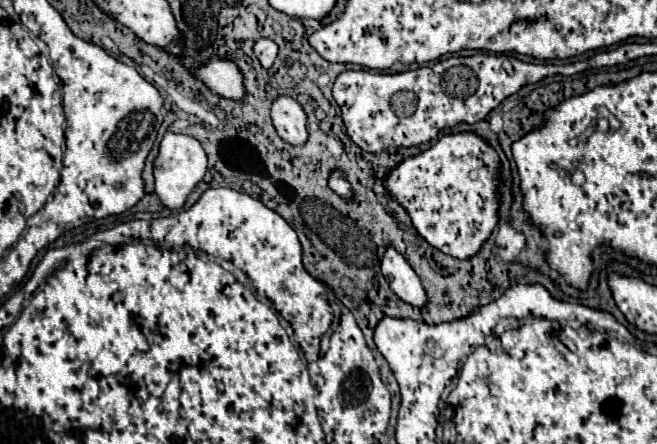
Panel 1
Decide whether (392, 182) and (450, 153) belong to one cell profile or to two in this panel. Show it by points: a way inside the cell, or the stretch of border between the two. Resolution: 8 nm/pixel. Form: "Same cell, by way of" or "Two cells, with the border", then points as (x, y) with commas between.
Same cell, by way of (398, 186), (406, 173), (419, 160), (434, 152)

